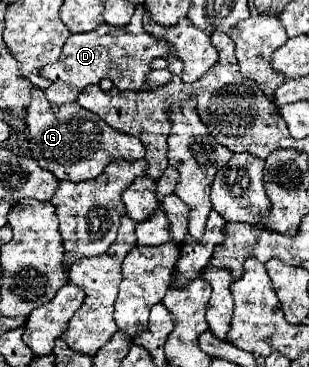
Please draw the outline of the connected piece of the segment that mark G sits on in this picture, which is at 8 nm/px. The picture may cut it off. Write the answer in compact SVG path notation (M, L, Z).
M34 89L32 101L26 115L28 125L28 145L36 163L52 171L60 181L88 181L102 173L106 163L122 157L122 159L142 159L144 145L132 135L124 135L110 125L106 125L98 115L80 107L76 101L68 105L54 105L44 97L44 91Z

